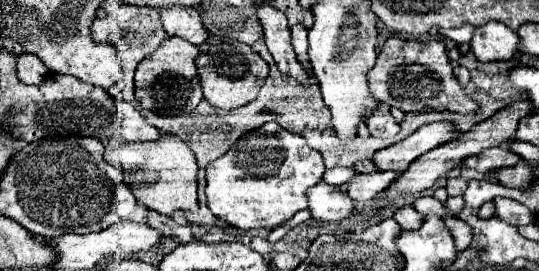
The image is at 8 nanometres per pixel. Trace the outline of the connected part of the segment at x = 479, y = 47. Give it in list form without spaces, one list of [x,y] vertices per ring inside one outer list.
[[[489,22],[475,30],[471,50],[479,62],[511,60],[517,52],[519,36],[501,22]]]

